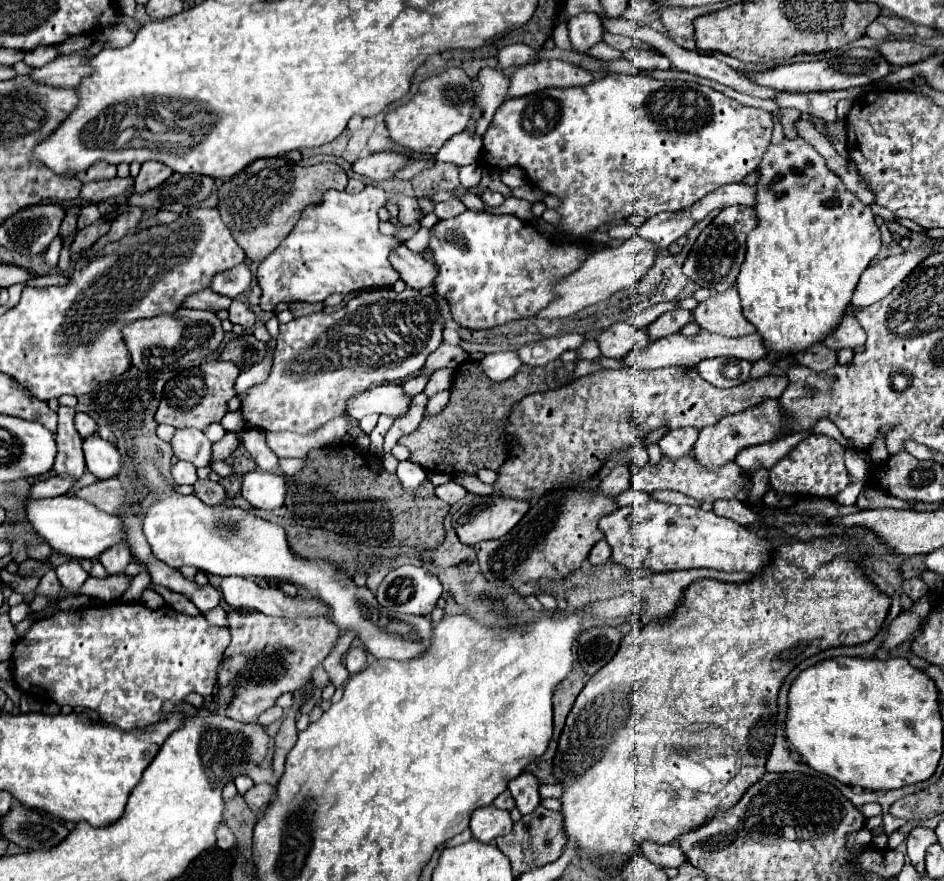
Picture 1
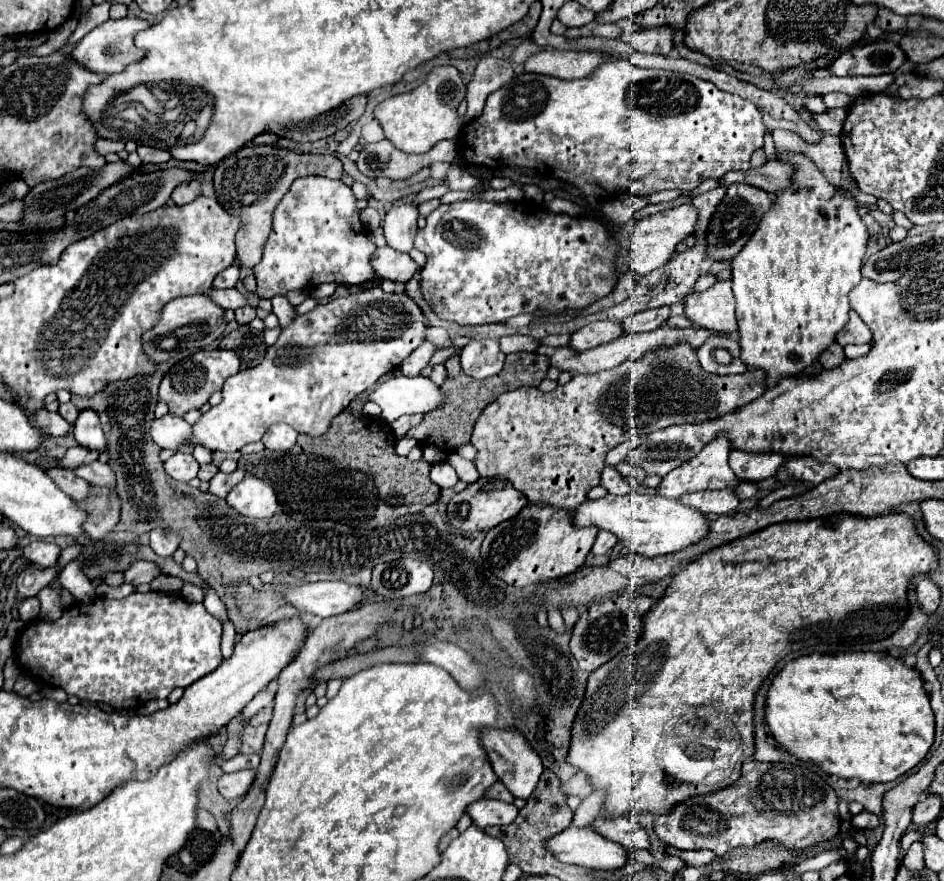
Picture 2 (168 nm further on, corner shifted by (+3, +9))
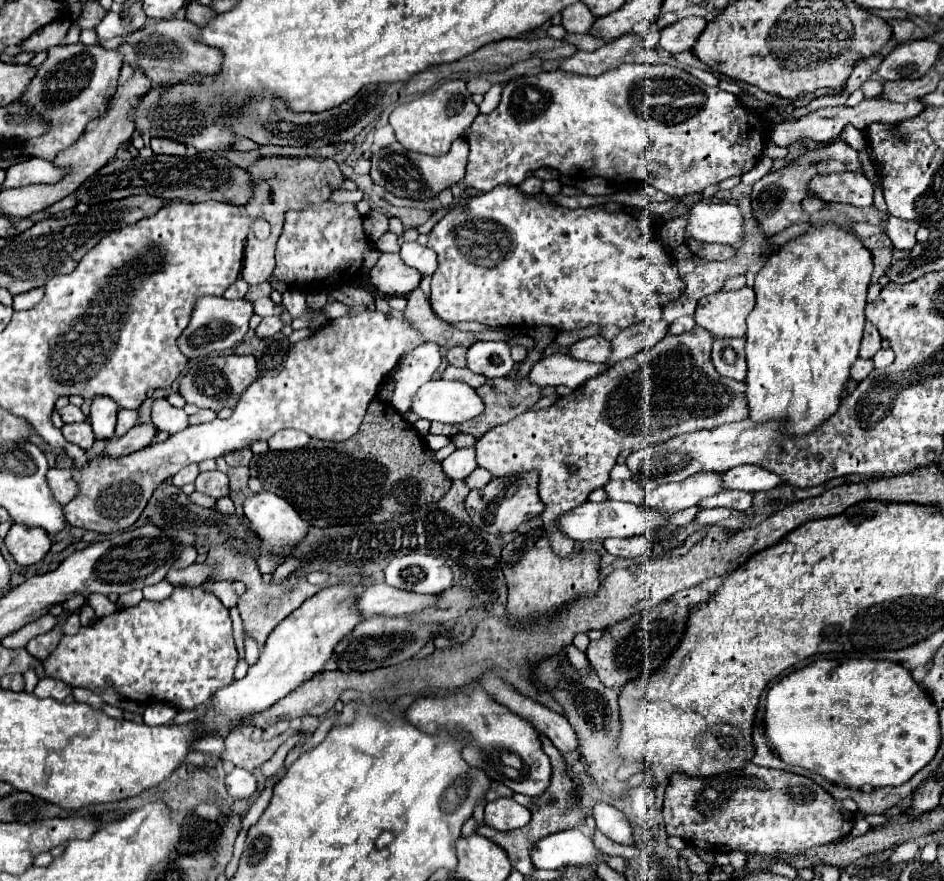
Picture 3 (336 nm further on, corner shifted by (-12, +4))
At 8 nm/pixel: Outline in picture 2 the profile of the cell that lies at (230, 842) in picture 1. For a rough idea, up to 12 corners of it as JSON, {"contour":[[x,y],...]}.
{"contour":[[198,809],[200,829],[216,831],[218,829],[214,817],[204,809]]}

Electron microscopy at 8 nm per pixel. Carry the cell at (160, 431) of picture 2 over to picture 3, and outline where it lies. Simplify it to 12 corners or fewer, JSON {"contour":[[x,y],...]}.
{"contour":[[157,400],[151,416],[155,426],[177,434],[189,416],[167,400]]}

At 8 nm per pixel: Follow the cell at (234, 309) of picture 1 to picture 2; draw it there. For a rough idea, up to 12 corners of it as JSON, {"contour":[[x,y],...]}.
{"contour":[[250,305],[236,309],[238,325],[248,325],[256,317]]}

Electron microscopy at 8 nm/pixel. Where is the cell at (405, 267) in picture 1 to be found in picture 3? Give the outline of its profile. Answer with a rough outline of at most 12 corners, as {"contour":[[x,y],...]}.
{"contour":[[381,254],[369,280],[383,294],[403,296],[419,272],[399,254]]}

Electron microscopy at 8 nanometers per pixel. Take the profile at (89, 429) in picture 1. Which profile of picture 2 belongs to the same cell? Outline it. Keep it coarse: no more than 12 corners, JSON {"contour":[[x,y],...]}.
{"contour":[[60,403],[58,413],[74,425],[78,409],[74,403]]}

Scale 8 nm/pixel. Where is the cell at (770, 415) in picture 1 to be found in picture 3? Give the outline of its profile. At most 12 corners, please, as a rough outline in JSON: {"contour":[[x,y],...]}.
{"contour":[[701,472],[661,484],[643,502],[669,514],[715,492],[725,492],[721,472]]}

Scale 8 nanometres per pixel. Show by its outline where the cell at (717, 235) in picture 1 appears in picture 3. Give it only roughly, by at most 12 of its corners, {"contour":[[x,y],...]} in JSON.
{"contour":[[841,140],[753,184],[761,232],[809,222],[801,208],[815,174],[863,172]]}

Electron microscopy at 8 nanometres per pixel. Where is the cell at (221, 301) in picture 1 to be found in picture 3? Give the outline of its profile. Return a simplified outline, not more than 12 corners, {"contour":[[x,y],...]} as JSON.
{"contour":[[257,298],[253,312],[259,316],[279,316],[283,306],[271,298]]}

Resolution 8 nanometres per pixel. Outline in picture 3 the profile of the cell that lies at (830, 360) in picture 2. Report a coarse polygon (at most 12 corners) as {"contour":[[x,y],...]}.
{"contour":[[857,358],[851,378],[861,382],[873,370],[871,360]]}

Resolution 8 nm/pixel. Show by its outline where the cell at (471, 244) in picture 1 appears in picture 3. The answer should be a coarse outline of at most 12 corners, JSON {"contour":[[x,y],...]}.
{"contour":[[497,186],[429,232],[449,324],[629,328],[681,294],[629,214]]}

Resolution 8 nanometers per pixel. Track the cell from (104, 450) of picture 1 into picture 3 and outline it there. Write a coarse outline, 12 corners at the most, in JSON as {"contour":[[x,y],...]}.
{"contour":[[107,396],[93,400],[89,422],[97,440],[113,436],[119,406]]}

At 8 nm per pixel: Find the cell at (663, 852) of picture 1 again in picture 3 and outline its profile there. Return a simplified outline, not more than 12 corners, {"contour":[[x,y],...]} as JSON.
{"contour":[[605,802],[593,806],[597,830],[613,842],[635,844],[629,820]]}

